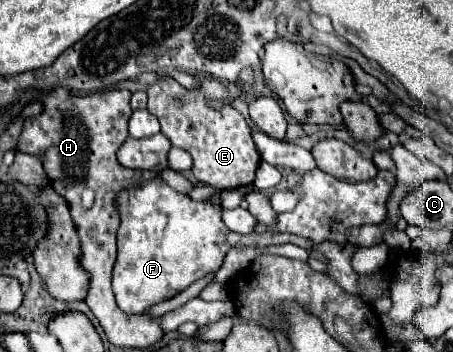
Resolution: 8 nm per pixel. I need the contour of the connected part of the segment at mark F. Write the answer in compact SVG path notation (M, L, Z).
M161 177L131 191L121 191L117 209L121 213L121 227L117 231L113 293L119 309L125 313L143 313L151 305L187 289L207 273L219 271L231 247L297 243L295 235L235 235L219 217L219 207L177 193Z

